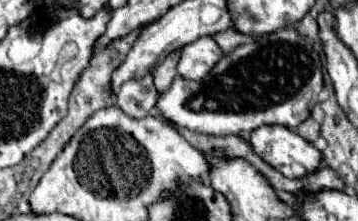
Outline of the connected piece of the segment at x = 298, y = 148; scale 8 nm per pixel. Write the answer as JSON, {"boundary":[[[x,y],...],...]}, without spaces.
{"boundary":[[[263,125],[251,131],[253,151],[285,177],[303,177],[321,165],[321,151],[283,125]]]}

